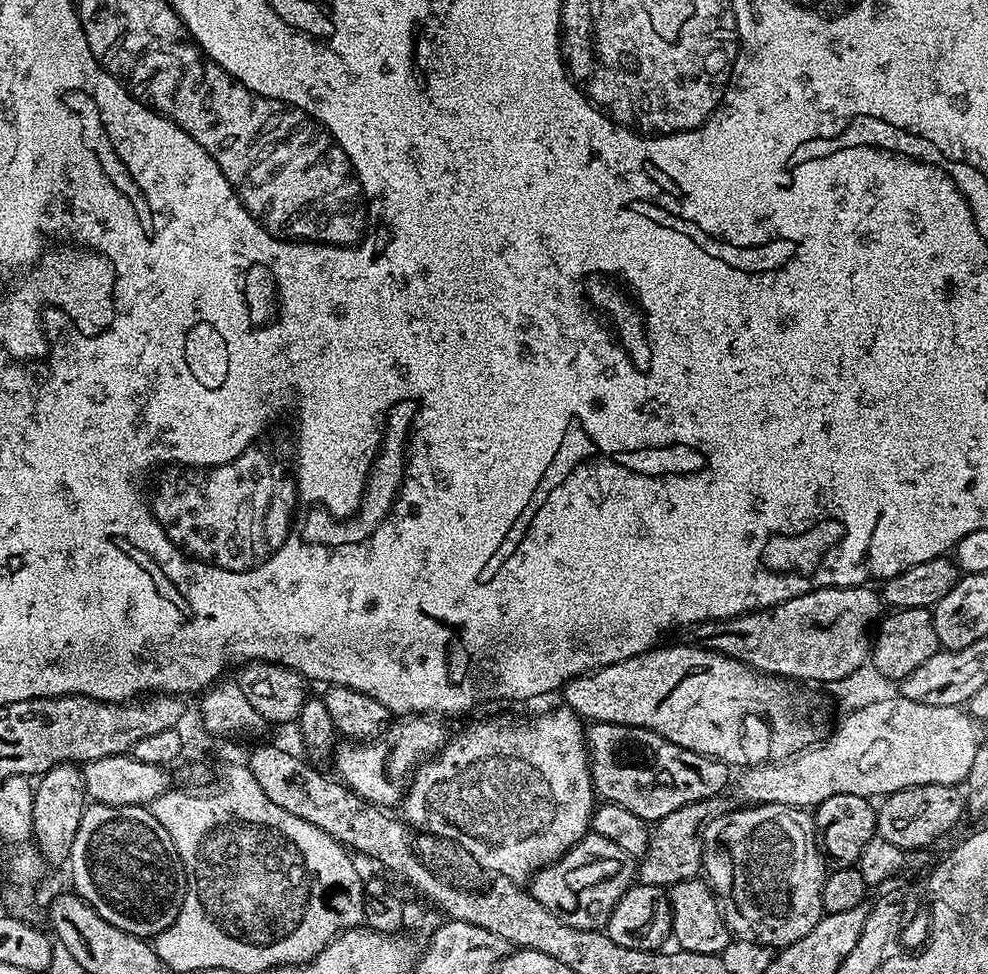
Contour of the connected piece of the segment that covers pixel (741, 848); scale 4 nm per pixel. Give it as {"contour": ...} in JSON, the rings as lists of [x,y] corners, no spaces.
{"contour":[[[757,804],[755,806],[740,806],[735,810],[729,810],[722,816],[717,816],[704,825],[702,839],[704,841],[704,854],[702,857],[702,872],[712,891],[716,893],[716,899],[720,902],[720,912],[724,915],[724,921],[729,932],[738,940],[753,940],[759,944],[764,944],[768,948],[779,950],[806,938],[814,926],[826,915],[822,906],[822,886],[826,875],[825,857],[818,847],[818,837],[816,835],[816,821],[811,811],[803,808],[795,808],[789,804]]]}

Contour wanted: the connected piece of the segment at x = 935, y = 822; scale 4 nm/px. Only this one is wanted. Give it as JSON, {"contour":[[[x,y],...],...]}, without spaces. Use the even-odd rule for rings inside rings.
{"contour":[[[915,784],[912,788],[888,793],[881,804],[884,805],[879,805],[876,813],[879,839],[894,842],[894,846],[905,850],[926,847],[966,816],[965,793],[954,784]]]}

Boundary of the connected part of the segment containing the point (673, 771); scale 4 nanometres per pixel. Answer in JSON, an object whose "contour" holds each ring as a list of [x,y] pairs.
{"contour":[[[592,722],[587,725],[586,739],[588,742],[588,755],[592,765],[592,787],[595,788],[597,795],[601,801],[609,804],[617,804],[622,806],[622,810],[630,810],[630,814],[638,814],[638,818],[642,818],[645,822],[655,822],[666,818],[666,814],[674,814],[674,810],[678,810],[687,804],[697,804],[700,800],[710,800],[721,795],[720,792],[724,787],[729,787],[730,776],[728,780],[729,765],[722,760],[716,760],[712,756],[703,756],[694,750],[686,750],[682,746],[678,746],[674,742],[670,742],[666,738],[662,738],[657,732],[651,732],[645,728],[635,728],[634,726],[626,726],[625,724],[601,724]]]}

